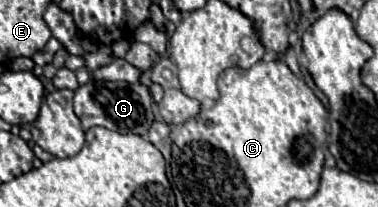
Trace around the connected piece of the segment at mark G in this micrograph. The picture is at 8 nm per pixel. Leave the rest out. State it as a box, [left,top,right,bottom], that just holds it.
[73,80,153,138]

